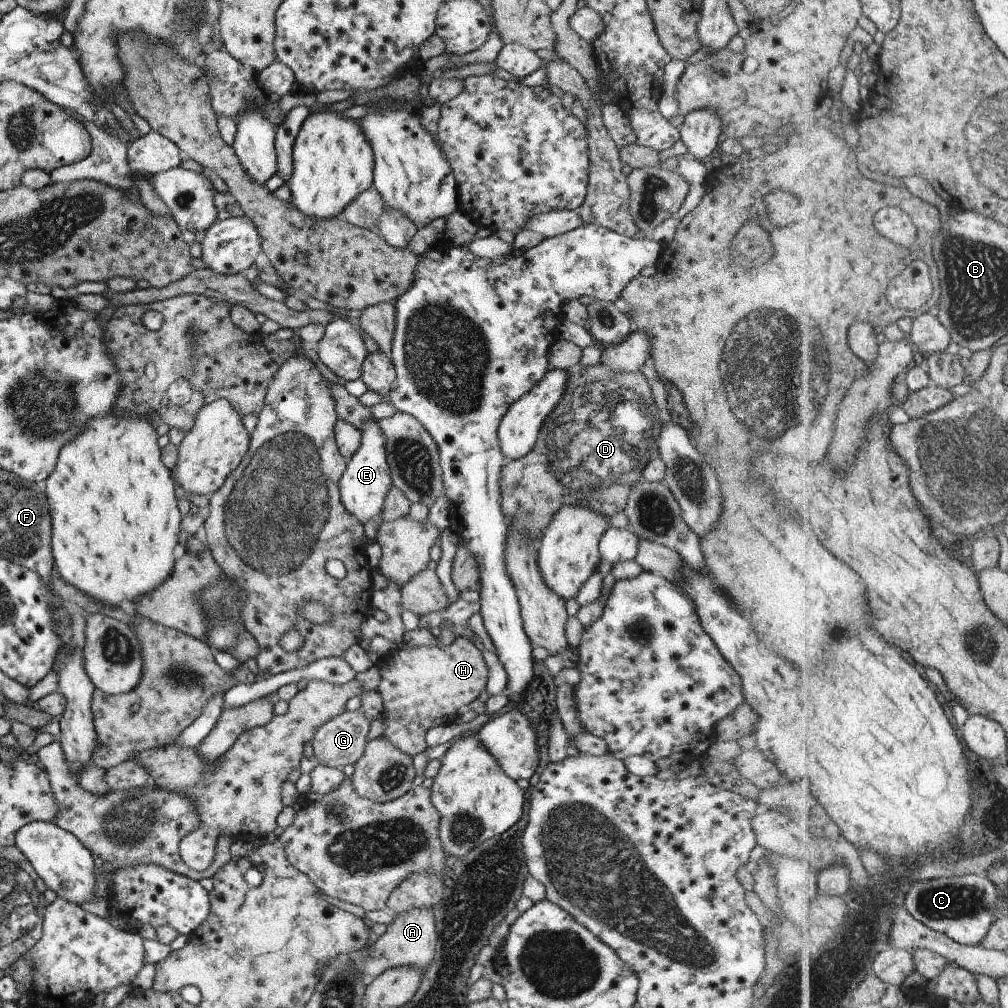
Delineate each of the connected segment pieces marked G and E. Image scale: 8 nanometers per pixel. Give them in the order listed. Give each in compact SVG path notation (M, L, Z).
M359 709L345 710L325 721L314 732L310 742L315 763L338 769L345 764L352 765L364 753L371 721Z
M372 416L359 426L360 443L357 450L346 461L343 474L338 478L337 488L341 504L347 512L356 516L360 523L374 519L379 522L380 512L386 492L392 486L390 470L386 461L385 437Z

